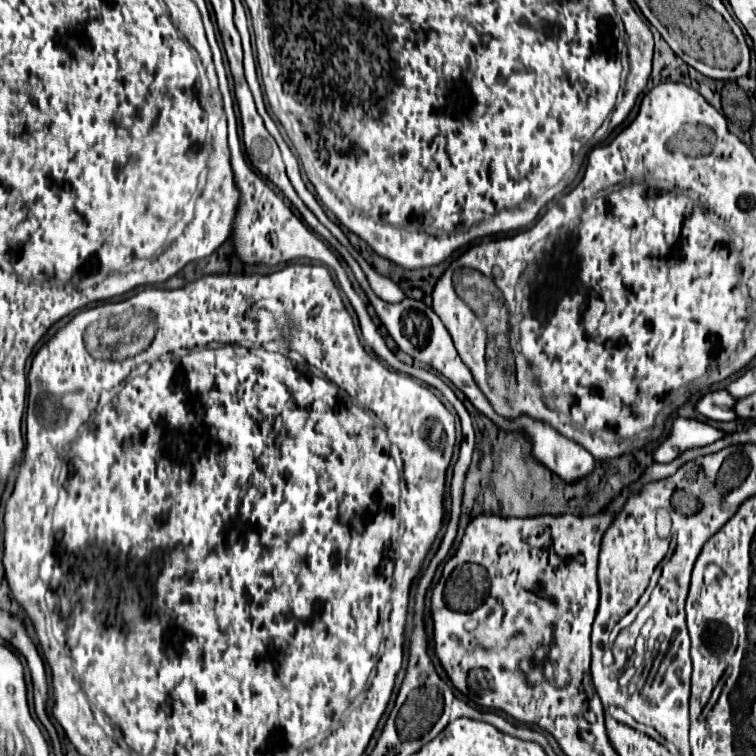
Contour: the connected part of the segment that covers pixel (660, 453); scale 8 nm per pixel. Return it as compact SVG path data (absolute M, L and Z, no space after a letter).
M674 417L672 431L654 449L654 461L668 463L674 457L678 457L684 449L710 445L716 439L720 439L722 435L724 433L720 429L714 429L712 425L708 425L704 421L696 421L696 419L688 419L688 417Z

